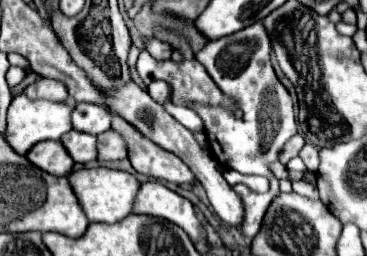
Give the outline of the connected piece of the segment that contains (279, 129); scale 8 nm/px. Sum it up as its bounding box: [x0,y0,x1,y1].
[190,22,297,238]

